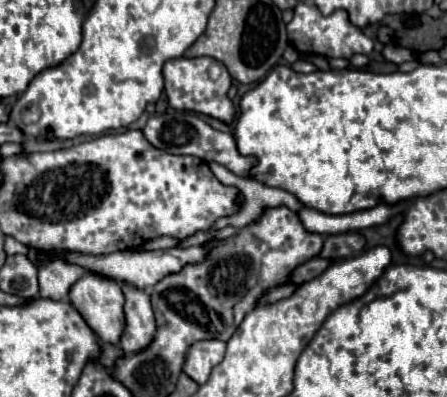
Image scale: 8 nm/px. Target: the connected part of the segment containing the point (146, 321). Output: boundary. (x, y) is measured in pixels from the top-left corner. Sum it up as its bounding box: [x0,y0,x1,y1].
[121,282,155,352]

